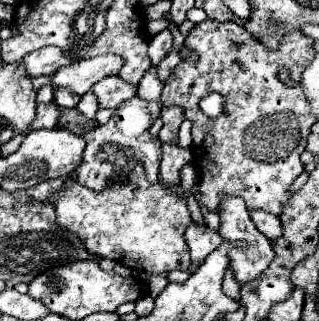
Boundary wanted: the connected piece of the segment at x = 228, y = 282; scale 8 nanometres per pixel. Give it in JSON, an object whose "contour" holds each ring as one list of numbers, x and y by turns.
{"contour":[[230,267,226,269,226,277,224,277,224,293,230,299,240,301,240,285,238,285,238,281,234,281,234,271]]}

